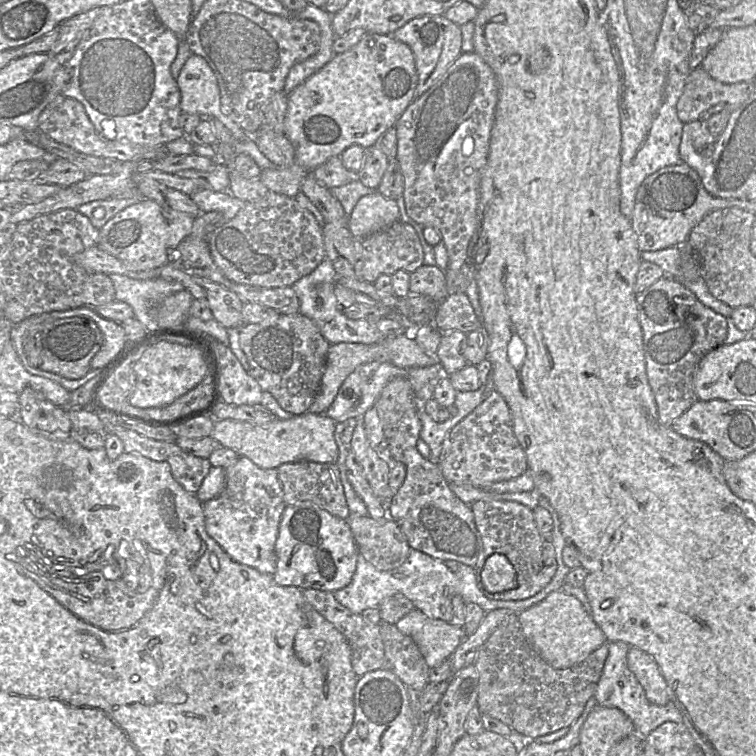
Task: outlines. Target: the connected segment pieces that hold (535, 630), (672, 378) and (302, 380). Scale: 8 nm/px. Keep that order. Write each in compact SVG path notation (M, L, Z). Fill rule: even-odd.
M561 590L550 593L541 602L520 612L518 618L531 647L555 669L567 669L579 664L607 642L605 634L582 603Z
M664 276L636 294L638 319L643 334L643 349L648 383L654 394L658 416L666 426L688 410L698 398L694 390L697 367L703 357L725 344L727 319L702 304L695 294L675 278ZM682 297L690 314L681 319L675 312L675 298Z
M300 312L278 314L257 324L242 326L239 328L239 340L250 365L249 374L262 391L272 394L281 408L294 416L307 413L320 390L331 345L317 325Z

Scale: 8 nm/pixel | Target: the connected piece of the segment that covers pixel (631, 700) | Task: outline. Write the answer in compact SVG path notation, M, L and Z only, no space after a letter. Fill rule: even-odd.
M622 641L608 642L608 646L608 656L594 694L597 703L607 708L620 709L633 722L636 733L642 738L665 722L683 724L682 713L675 705L669 702L659 706L646 698L644 689L628 667L627 655L630 646Z

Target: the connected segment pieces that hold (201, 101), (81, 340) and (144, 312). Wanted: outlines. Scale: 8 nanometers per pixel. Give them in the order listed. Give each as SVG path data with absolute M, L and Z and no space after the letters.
M191 53L176 82L181 93L180 108L183 113L218 119L236 141L252 137L222 112L217 79L203 57Z
M69 317L45 322L30 331L24 338L24 352L32 367L69 380L77 380L91 369L90 362L102 343L103 334L93 320L86 317Z
M114 273L108 276L114 285L115 299L129 304L133 309L134 318L147 330L159 327L149 314L149 309L157 307L167 296L185 290L181 283L162 278L138 280Z

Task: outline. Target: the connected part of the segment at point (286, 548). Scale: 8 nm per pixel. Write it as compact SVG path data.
M310 501L286 506L279 524L275 552L277 561L273 576L276 584L330 592L342 589L351 582L359 555L346 520Z

